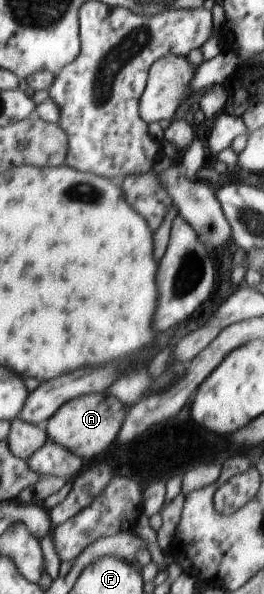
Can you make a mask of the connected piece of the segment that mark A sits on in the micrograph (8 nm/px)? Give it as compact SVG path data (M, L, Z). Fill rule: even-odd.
M99 392L77 397L68 401L44 425L49 440L55 441L71 450L84 461L91 461L107 451L107 447L118 437L119 425L123 421L123 405L111 393Z

